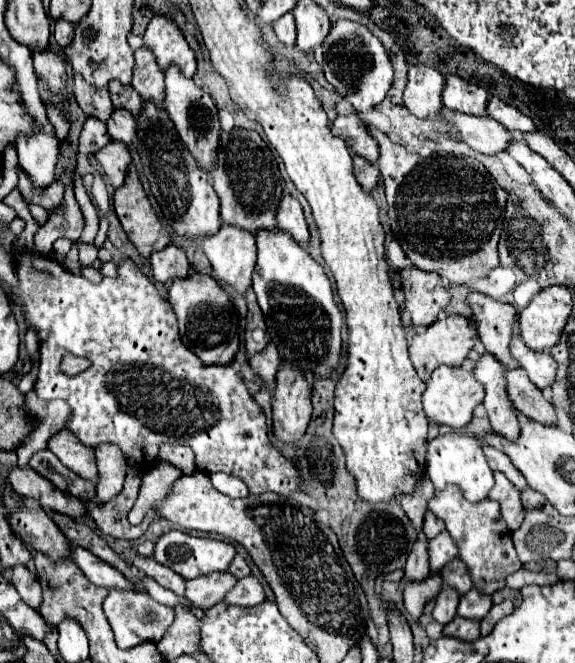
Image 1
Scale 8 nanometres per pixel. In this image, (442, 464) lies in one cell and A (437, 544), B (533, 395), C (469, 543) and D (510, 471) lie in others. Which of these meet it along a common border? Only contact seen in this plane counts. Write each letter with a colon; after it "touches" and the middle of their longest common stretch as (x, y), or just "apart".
A: apart
B: apart
C: touches (462, 492)
D: touches (486, 458)

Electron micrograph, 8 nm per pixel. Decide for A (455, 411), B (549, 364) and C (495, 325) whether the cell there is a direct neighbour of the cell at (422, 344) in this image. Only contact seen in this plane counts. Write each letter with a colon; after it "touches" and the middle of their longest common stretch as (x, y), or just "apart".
A: touches (439, 366)
B: apart
C: touches (476, 326)

